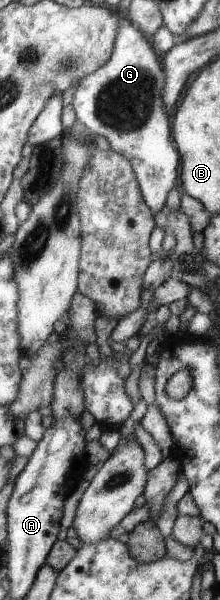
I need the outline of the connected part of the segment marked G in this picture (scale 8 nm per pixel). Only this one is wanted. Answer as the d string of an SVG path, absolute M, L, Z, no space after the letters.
M121 18L118 21L111 57L97 70L76 81L73 101L70 104L77 123L92 136L103 136L109 143L110 150L121 154L121 157L129 162L144 206L153 216L165 209L167 193L178 182L180 169L178 153L173 142L169 142L167 109L162 106L160 100L163 77L160 57L150 46L149 38L143 37L127 19Z

